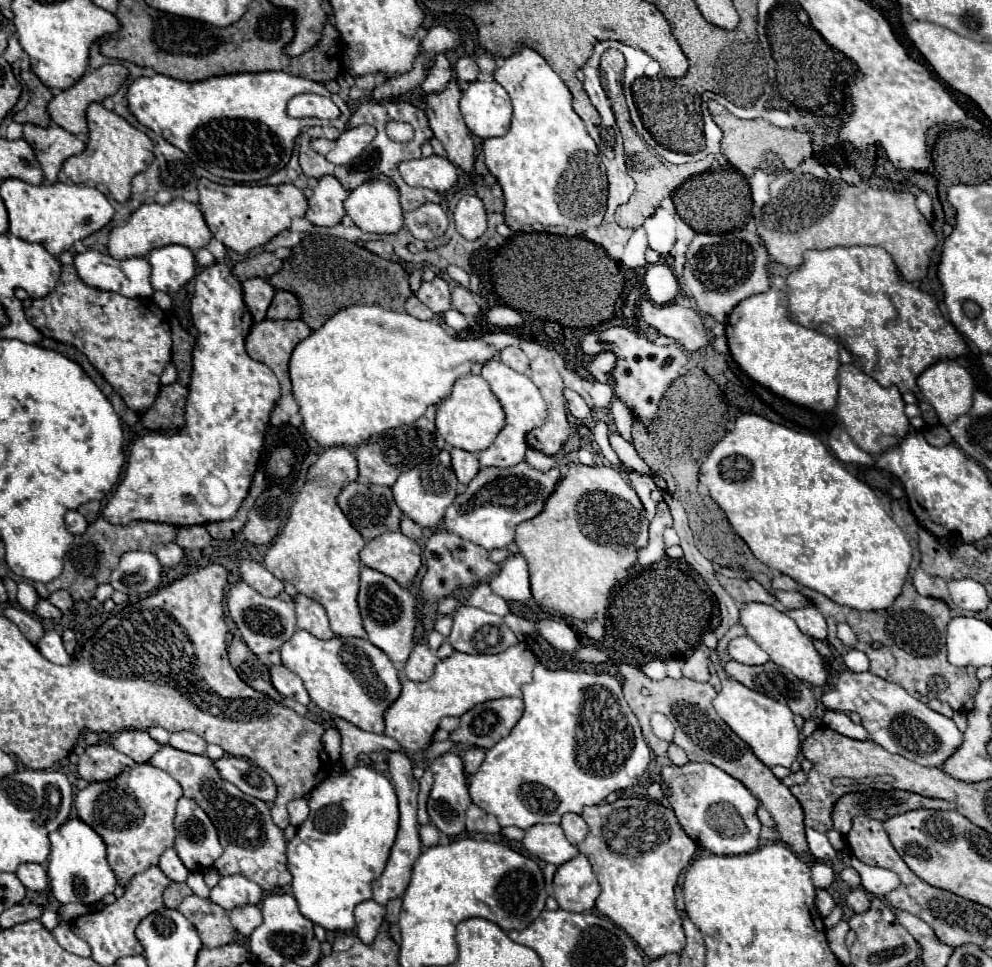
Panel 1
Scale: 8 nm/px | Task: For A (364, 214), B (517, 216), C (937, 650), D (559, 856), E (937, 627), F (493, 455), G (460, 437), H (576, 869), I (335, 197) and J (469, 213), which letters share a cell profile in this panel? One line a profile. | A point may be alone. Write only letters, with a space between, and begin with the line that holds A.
A
B
C E
D
F
G
H
I
J

